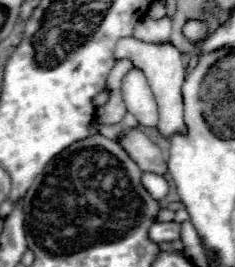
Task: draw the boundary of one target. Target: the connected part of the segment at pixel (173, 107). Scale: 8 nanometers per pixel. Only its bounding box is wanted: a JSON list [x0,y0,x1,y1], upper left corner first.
[114,38,186,136]

